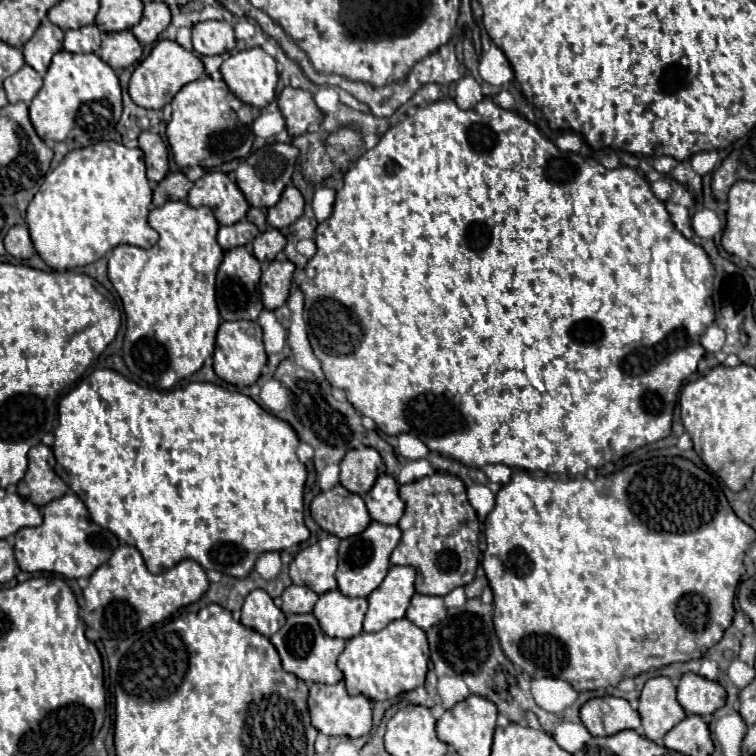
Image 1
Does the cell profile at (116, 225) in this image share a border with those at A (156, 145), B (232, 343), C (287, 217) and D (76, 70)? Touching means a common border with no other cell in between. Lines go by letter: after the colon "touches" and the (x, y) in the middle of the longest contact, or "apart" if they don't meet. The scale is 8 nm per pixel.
A: touches (145, 166)
B: apart
C: apart
D: touches (94, 142)

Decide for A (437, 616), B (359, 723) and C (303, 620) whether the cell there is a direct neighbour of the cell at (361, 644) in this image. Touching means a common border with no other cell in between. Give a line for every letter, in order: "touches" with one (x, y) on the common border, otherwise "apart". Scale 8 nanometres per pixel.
A: touches (414, 623)
B: touches (357, 694)
C: touches (337, 660)

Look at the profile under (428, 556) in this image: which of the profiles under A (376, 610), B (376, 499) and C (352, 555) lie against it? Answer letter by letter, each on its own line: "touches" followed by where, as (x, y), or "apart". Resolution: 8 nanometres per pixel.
A: touches (413, 569)
B: touches (403, 503)
C: touches (396, 545)

